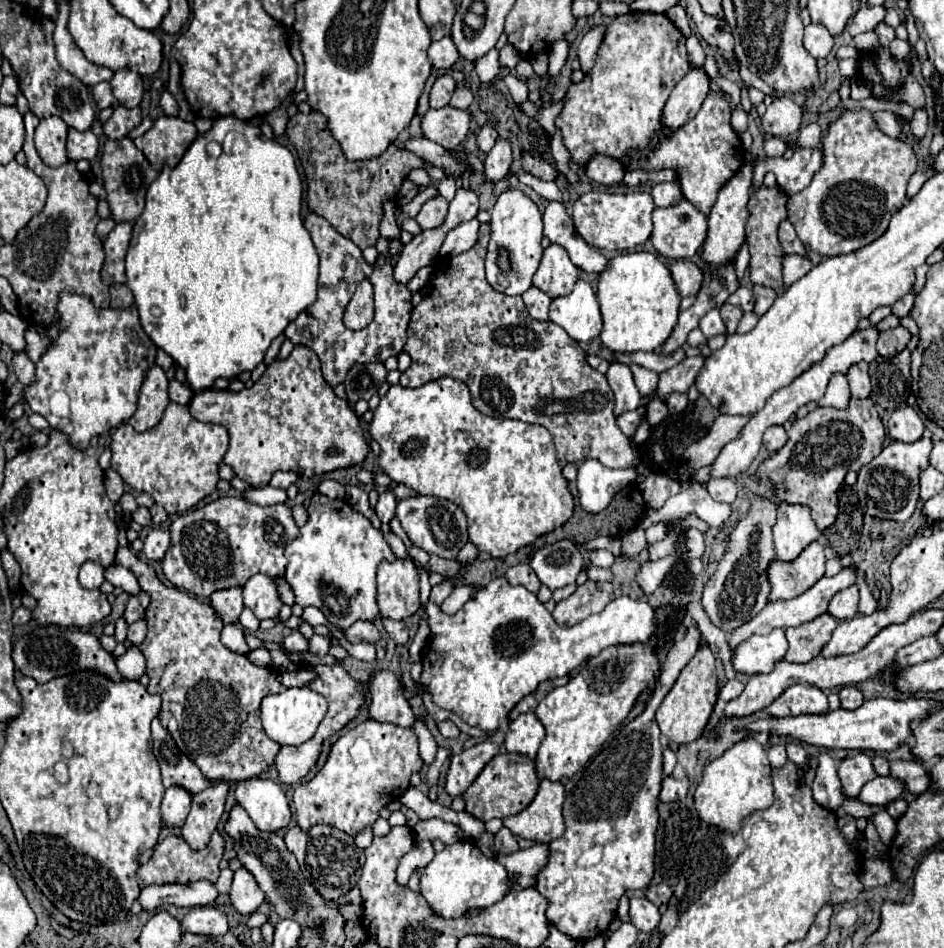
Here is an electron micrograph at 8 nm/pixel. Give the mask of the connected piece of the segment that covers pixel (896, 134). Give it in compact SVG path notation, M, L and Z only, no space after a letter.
M875 112L875 114L877 114L877 126L885 134L889 134L891 138L899 138L899 140L905 138L903 122L901 122L901 118L897 114L893 114L893 112Z

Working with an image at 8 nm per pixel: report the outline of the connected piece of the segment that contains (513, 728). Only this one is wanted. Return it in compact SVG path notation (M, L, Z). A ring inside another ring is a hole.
M533 712L521 714L509 724L509 730L505 736L505 750L535 758L543 738L545 738L545 728L539 722L539 718Z

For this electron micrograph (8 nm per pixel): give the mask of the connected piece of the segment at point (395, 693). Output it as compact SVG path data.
M377 670L369 680L369 718L401 728L413 728L417 716L407 702L401 682L389 670Z

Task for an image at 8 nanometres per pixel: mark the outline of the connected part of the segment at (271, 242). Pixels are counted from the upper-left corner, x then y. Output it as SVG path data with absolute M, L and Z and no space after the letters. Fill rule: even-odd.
M225 116L225 118L215 120L215 126L207 134L199 136L193 142L193 146L189 146L185 156L181 158L181 162L175 168L163 168L159 178L149 186L145 210L139 216L139 222L135 220L135 226L133 226L133 238L131 238L129 252L125 256L125 264L127 264L127 286L133 292L135 306L139 310L141 324L143 324L145 332L161 350L165 350L177 362L177 366L181 366L185 370L187 380L195 392L211 388L211 384L217 378L233 378L245 370L249 370L249 372L255 370L255 366L259 362L263 362L263 356L265 356L267 348L271 346L271 342L279 334L283 334L283 330L287 328L287 320L289 322L295 320L299 316L299 312L303 312L307 306L311 306L317 298L319 258L317 258L317 250L311 242L311 236L305 230L303 220L301 220L301 178L297 172L293 154L285 146L277 144L275 140L263 138L259 128L247 126L245 122L241 122L233 116ZM231 130L243 130L243 136L247 142L242 139L236 140L231 156L224 152L219 158L207 156L207 152L205 152L207 142L215 140L221 144L225 134Z

